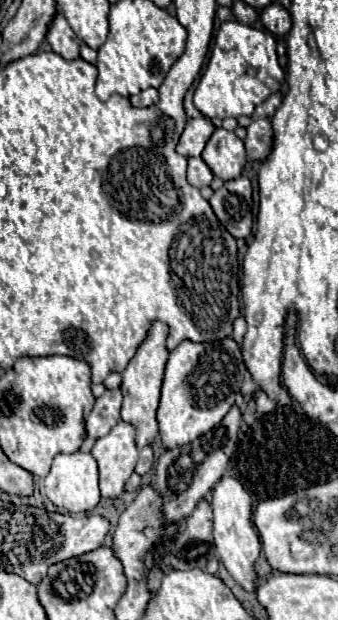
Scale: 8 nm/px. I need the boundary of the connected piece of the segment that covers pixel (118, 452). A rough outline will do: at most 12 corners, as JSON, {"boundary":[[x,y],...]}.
{"boundary":[[119,422],[91,450],[103,498],[119,498],[135,472],[135,428]]}

